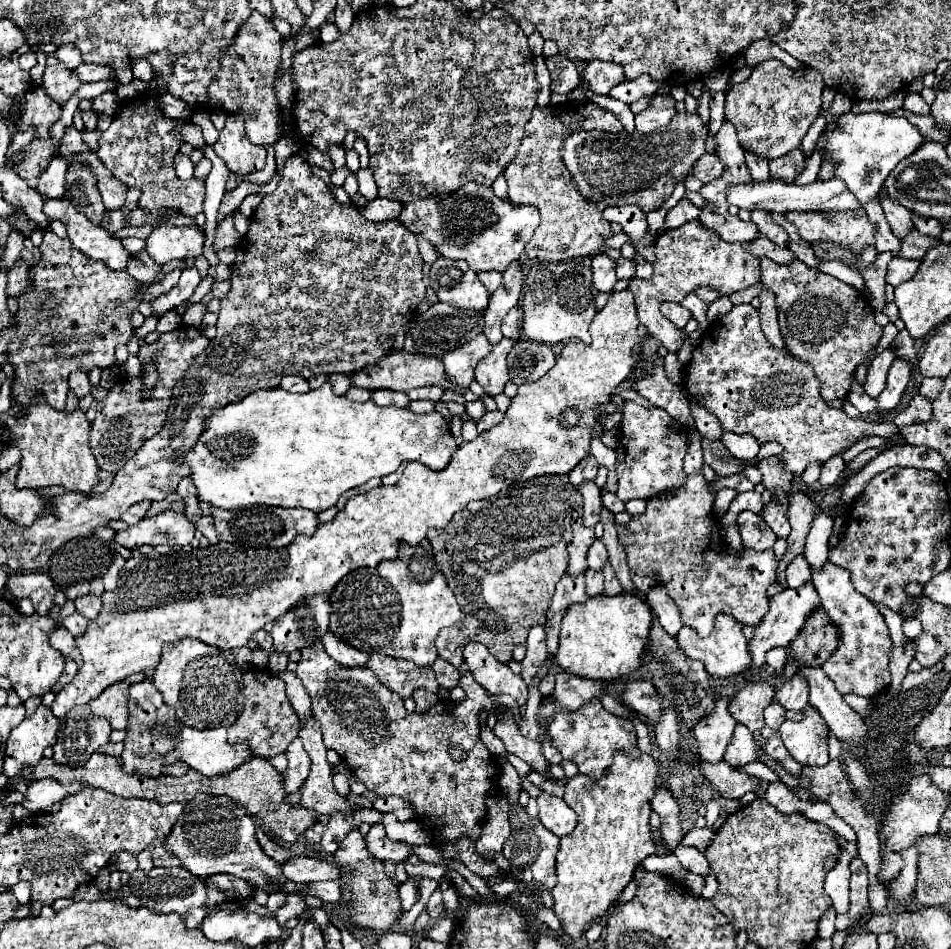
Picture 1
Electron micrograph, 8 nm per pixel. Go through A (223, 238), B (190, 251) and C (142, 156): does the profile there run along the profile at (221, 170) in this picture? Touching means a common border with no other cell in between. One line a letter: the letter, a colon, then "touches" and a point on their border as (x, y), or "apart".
A: touches (214, 239)
B: touches (204, 240)
C: touches (204, 194)

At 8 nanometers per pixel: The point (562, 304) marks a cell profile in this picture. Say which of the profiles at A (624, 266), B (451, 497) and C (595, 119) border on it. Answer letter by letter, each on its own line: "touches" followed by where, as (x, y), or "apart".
A: apart
B: touches (589, 333)
C: touches (559, 260)

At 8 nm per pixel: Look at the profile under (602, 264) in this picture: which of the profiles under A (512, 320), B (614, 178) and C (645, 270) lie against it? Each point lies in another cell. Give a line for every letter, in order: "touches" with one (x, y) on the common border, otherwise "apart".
A: apart
B: apart
C: apart

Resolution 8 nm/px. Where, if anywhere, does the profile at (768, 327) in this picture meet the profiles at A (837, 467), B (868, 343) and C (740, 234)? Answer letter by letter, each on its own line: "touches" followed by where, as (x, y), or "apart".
A: apart
B: touches (777, 316)
C: apart

